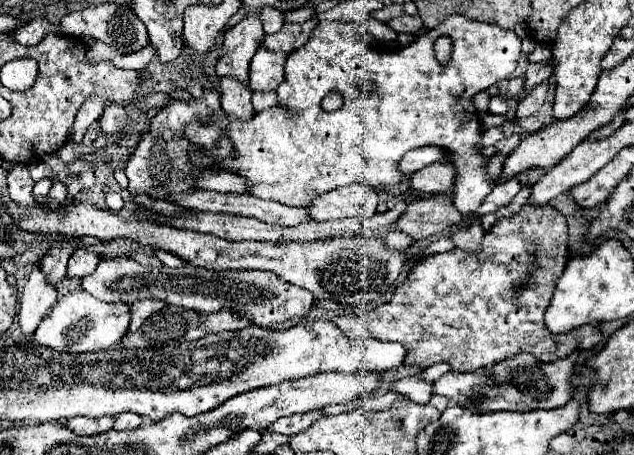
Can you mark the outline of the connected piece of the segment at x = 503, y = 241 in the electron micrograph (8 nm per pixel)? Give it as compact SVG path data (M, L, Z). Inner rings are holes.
M523 206L515 216L503 218L495 224L495 230L489 234L489 250L479 254L467 254L459 248L435 254L419 260L413 274L395 290L391 302L377 306L365 316L369 326L369 336L401 342L409 354L405 358L407 366L429 368L437 362L449 362L451 370L473 372L479 368L491 370L491 366L503 358L515 356L519 352L529 352L541 362L553 362L563 356L569 356L575 350L591 350L601 342L601 332L595 326L581 326L567 334L551 334L543 322L545 308L553 296L557 279L565 268L567 252L567 224L565 218L551 206ZM529 278L529 284L523 286L519 296L513 290L515 280Z

